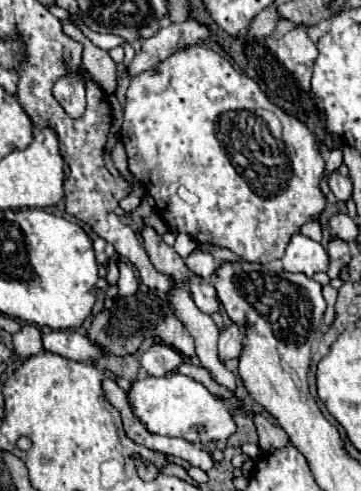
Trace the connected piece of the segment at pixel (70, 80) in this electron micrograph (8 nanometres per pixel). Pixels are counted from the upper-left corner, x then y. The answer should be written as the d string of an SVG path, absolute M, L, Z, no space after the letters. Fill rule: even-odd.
M85 69L69 71L53 85L53 95L69 117L81 117L85 111L85 85L91 81Z

